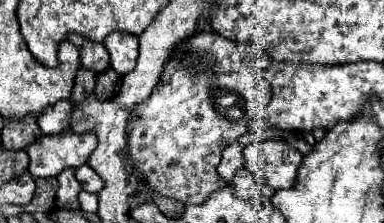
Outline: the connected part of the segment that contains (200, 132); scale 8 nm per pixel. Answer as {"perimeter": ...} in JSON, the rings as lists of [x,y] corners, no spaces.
{"perimeter":[[[197,33],[177,47],[175,55],[165,65],[153,95],[135,109],[135,117],[129,125],[129,155],[155,193],[183,203],[201,203],[209,193],[221,187],[215,167],[221,161],[223,147],[235,143],[241,135],[247,135],[255,109],[269,101],[271,87],[261,77],[269,65],[271,59],[267,59],[267,53],[255,43],[231,41],[217,33]]]}

